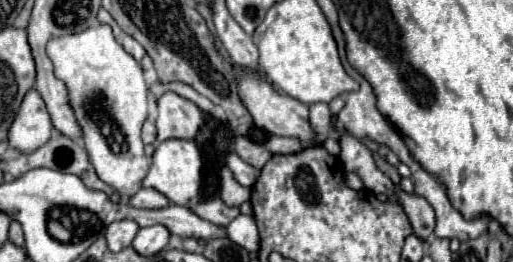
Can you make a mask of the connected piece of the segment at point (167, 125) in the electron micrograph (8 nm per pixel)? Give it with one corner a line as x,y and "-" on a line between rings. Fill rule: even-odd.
165,92
159,100
159,114
157,114
157,140
169,140
169,138
195,138
203,114
201,110
187,98
175,94
175,92

